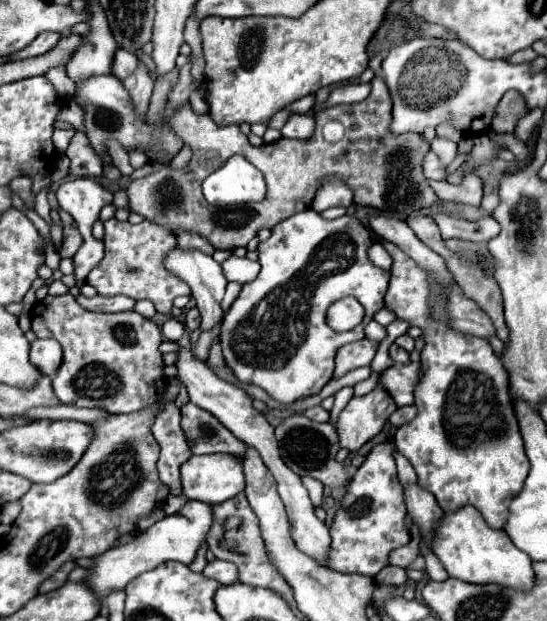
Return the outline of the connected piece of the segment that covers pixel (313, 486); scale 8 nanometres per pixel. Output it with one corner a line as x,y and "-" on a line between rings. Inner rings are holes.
304,476
302,478
302,484
306,486
306,490
310,492
310,500
314,504
314,508
320,508
322,506
322,492
324,492
324,486
320,482
316,482
316,479
310,478
310,476

